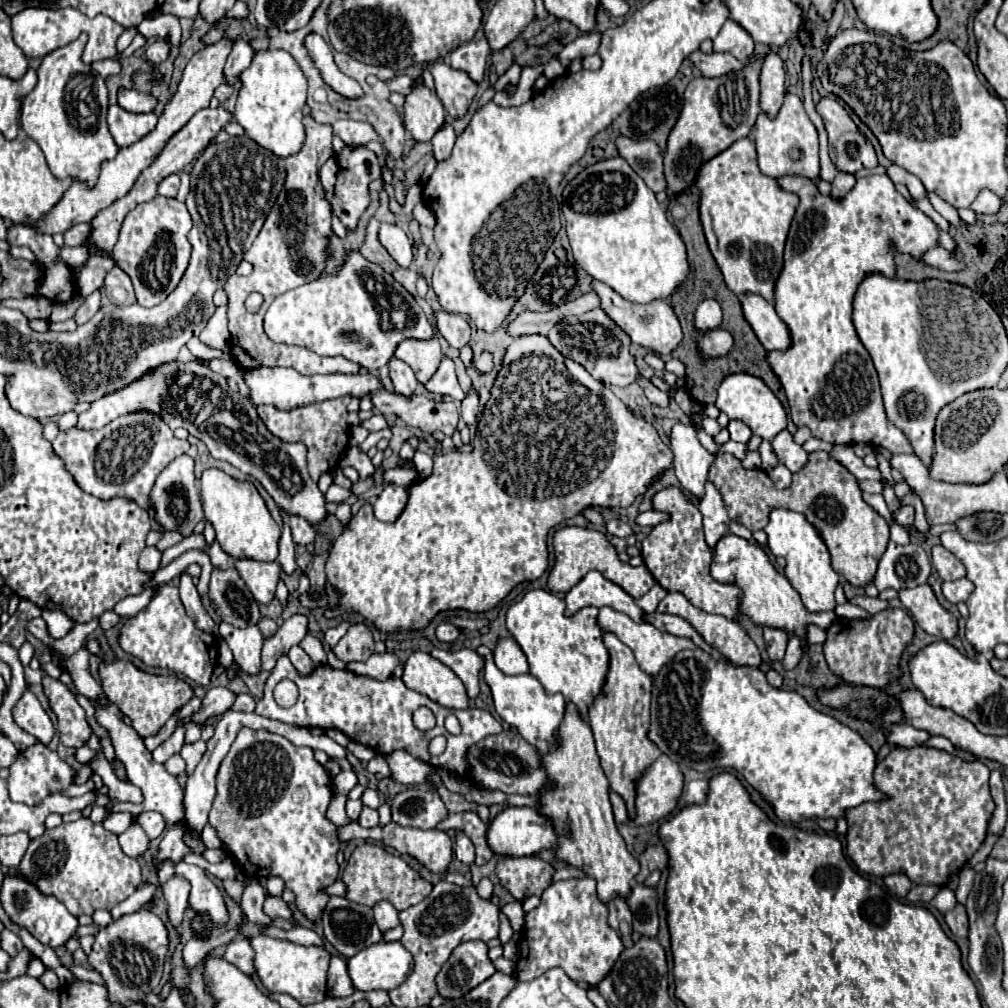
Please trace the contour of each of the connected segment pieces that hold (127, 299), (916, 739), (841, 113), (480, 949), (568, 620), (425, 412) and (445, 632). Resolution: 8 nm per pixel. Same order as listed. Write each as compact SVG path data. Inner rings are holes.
M116 265L104 277L104 293L114 305L132 305L132 303L136 303L134 287L132 287L130 277Z
M898 723L890 729L890 735L886 741L890 743L896 743L900 747L916 747L920 743L924 743L930 735L926 731L920 731L920 729L914 729L912 725L908 723Z
M822 97L816 105L828 131L830 159L842 173L856 173L858 169L874 169L878 165L872 143L860 133L850 113L830 97Z
M484 941L460 943L436 975L438 995L444 999L458 999L486 981L494 971Z
M546 589L528 591L506 611L506 627L528 657L530 675L534 675L548 693L558 691L572 701L584 721L588 721L588 707L600 693L608 673L608 651L602 643L598 612L595 607L584 607L572 617L566 617L562 613L562 599Z
M372 393L370 397L376 411L382 415L394 413L398 415L408 427L420 429L422 433L442 431L444 435L452 435L456 431L460 411L458 405L452 401L434 401L424 395L416 395L412 399L398 395L398 393Z
M442 623L442 625L436 627L436 639L440 643L454 643L458 635L460 635L460 631L452 623Z

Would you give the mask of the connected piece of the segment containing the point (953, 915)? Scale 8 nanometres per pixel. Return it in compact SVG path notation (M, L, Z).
M956 905L952 911L948 911L944 915L944 921L956 937L966 937L968 935L968 917L966 917L964 905Z

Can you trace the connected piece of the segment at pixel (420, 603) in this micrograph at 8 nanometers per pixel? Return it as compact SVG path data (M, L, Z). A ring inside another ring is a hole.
M520 335L516 337L504 355L502 369L496 375L496 381L490 391L490 399L484 405L482 417L478 421L476 435L472 439L472 451L462 453L458 449L434 455L434 469L428 477L414 481L408 487L408 503L400 517L394 523L378 521L372 513L372 505L364 503L360 511L348 521L342 535L334 541L328 561L326 561L326 577L328 583L338 591L338 605L334 609L326 609L324 617L334 619L338 615L362 615L366 621L370 621L380 633L394 633L394 631L418 631L432 623L432 619L448 609L464 609L464 611L488 611L496 607L510 591L522 581L534 581L540 575L544 575L548 567L548 547L546 537L548 531L562 523L568 517L574 517L582 513L586 507L606 507L606 509L618 509L618 507L630 507L632 501L642 495L648 487L648 483L660 475L670 463L672 463L672 451L666 447L654 429L646 419L634 415L604 383L594 379L582 365L576 361L564 357L546 335Z

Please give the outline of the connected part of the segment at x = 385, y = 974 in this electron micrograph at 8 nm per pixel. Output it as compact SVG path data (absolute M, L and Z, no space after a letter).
M380 941L348 959L348 975L354 989L390 991L408 977L412 963L412 955L398 941Z

